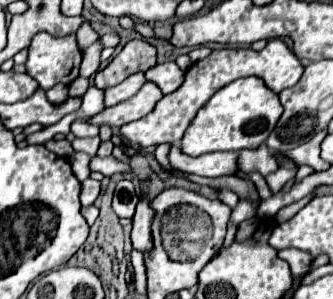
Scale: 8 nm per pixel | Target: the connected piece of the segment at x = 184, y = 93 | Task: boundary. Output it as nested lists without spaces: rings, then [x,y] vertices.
[[[274,38],[274,40],[268,40],[266,48],[256,52],[252,48],[220,48],[220,50],[214,50],[208,58],[192,64],[188,70],[186,70],[186,76],[184,76],[184,82],[178,90],[174,90],[172,94],[166,94],[158,104],[156,108],[146,114],[144,118],[140,120],[134,120],[134,122],[128,122],[120,128],[120,136],[124,140],[128,140],[130,144],[140,144],[144,148],[148,146],[158,146],[158,144],[164,144],[164,142],[170,142],[170,144],[180,144],[188,126],[192,124],[194,116],[198,114],[198,110],[226,84],[238,80],[238,78],[246,78],[246,76],[260,76],[264,78],[266,86],[272,88],[274,92],[282,92],[284,88],[290,88],[294,86],[300,76],[302,76],[302,62],[294,56],[294,52],[280,40],[280,38]]]

